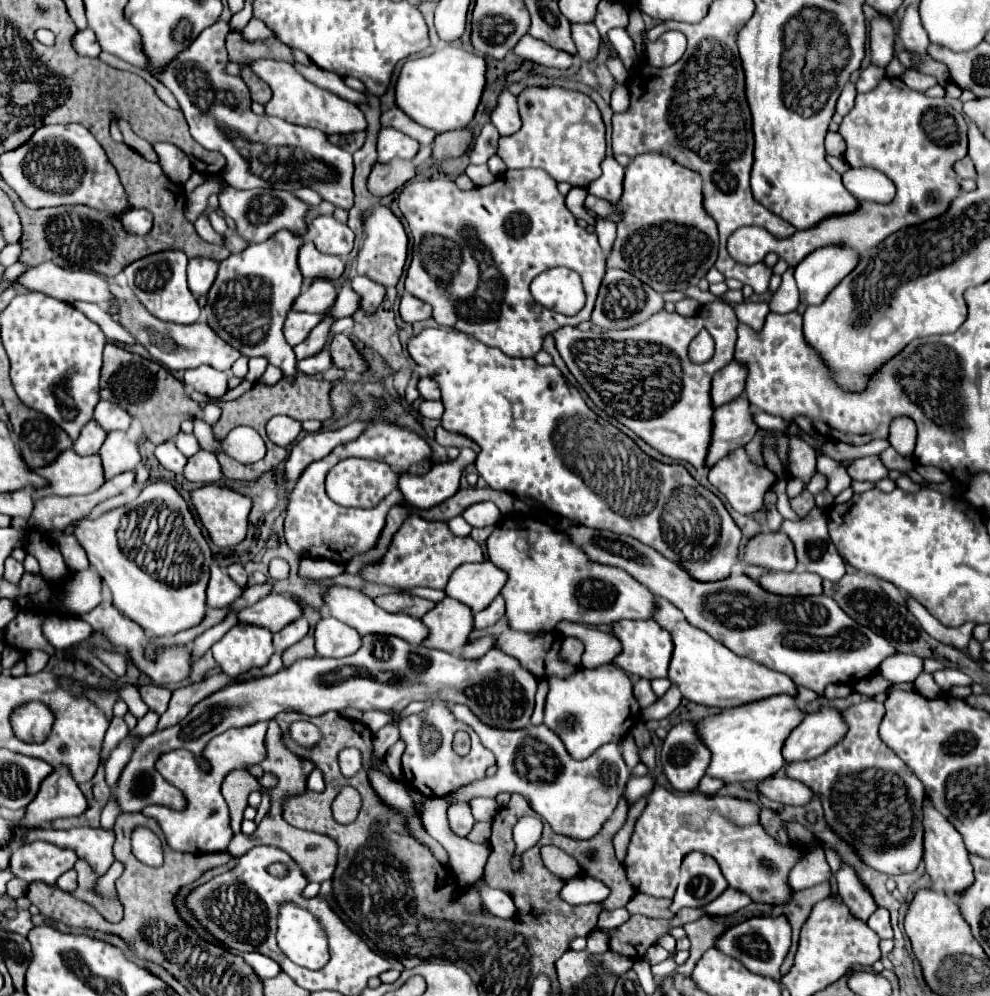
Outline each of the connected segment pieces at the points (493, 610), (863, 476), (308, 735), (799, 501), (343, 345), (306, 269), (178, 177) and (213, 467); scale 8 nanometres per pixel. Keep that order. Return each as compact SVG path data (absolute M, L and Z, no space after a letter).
M496 596L488 608L474 614L474 628L488 628L488 626L496 624L496 620L500 620L500 616L504 616L504 598Z
M866 456L858 458L850 464L850 478L858 482L872 482L876 484L878 480L884 478L884 464L880 462L878 456Z
M294 722L290 726L290 734L302 746L312 746L320 740L320 730L310 722Z
M802 490L802 494L798 494L796 498L790 500L790 506L792 506L792 510L794 510L800 518L804 518L806 512L808 512L812 506L816 506L816 504L814 504L814 496L812 496L808 490Z
M336 334L332 338L330 354L332 354L334 366L338 366L342 370L350 370L350 372L364 372L366 370L366 360L356 350L354 342L344 334Z
M304 242L298 252L298 264L304 278L328 278L336 280L344 274L344 260L338 256L322 254L314 248L312 242Z
M154 144L154 150L160 156L160 166L170 176L170 180L176 180L178 184L186 182L192 174L190 160L184 156L184 152L172 144Z
M200 450L198 454L188 458L188 464L184 468L184 476L192 482L212 484L212 482L222 480L222 468L212 452Z

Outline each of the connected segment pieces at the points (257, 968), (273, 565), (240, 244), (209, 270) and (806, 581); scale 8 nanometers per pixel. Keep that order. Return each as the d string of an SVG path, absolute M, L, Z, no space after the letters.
M248 952L248 954L244 954L244 960L254 968L254 972L264 980L264 978L274 978L274 976L278 976L280 974L280 966L272 960L272 958L268 958L268 956L264 956L264 954L260 954L260 952Z
M274 558L269 565L269 574L275 580L281 580L288 577L289 574L288 563L281 558Z
M232 234L226 238L226 248L230 252L242 252L246 246L250 246L250 242L244 242L244 238L240 238L238 234Z
M192 258L188 262L188 288L194 296L202 296L210 290L218 272L218 262L208 258Z
M766 572L760 578L760 586L768 592L782 596L812 596L822 594L822 578L810 572Z

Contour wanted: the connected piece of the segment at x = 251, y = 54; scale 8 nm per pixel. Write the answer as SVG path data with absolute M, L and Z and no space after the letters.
M230 32L226 36L226 48L230 54L230 60L242 66L252 64L252 60L258 58L270 58L270 60L282 60L294 64L294 54L288 50L286 44L280 44L276 38L266 40L246 40L240 32Z

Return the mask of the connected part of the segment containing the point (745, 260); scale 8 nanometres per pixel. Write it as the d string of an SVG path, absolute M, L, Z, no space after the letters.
M884 78L872 92L858 94L854 108L844 116L838 130L848 146L844 158L850 166L872 166L884 172L896 184L896 198L890 204L860 202L856 212L832 216L810 228L810 232L798 230L784 240L776 240L764 228L744 226L728 238L728 254L736 262L750 266L762 262L768 252L776 252L795 267L818 248L834 244L862 254L904 226L916 226L946 214L962 190L954 164L968 154L966 120L954 108L948 106L946 110L946 106L944 98L928 98L910 90L902 80L890 78Z

